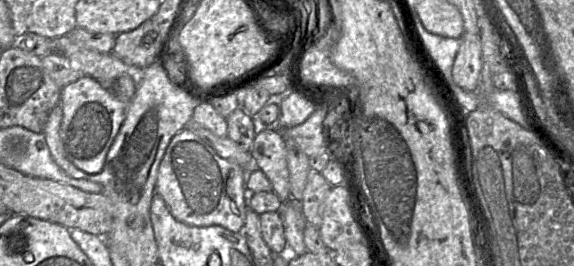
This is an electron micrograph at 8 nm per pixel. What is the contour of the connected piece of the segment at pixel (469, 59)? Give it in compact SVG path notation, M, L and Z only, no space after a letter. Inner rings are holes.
M465 34L461 38L452 68L452 77L457 86L466 91L475 91L481 71L481 41L479 35Z

